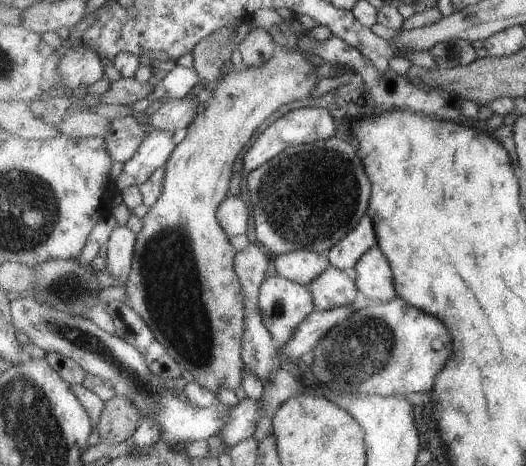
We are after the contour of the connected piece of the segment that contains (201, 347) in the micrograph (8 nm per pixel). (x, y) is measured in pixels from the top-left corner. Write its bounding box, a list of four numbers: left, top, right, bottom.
[125,47,318,393]

